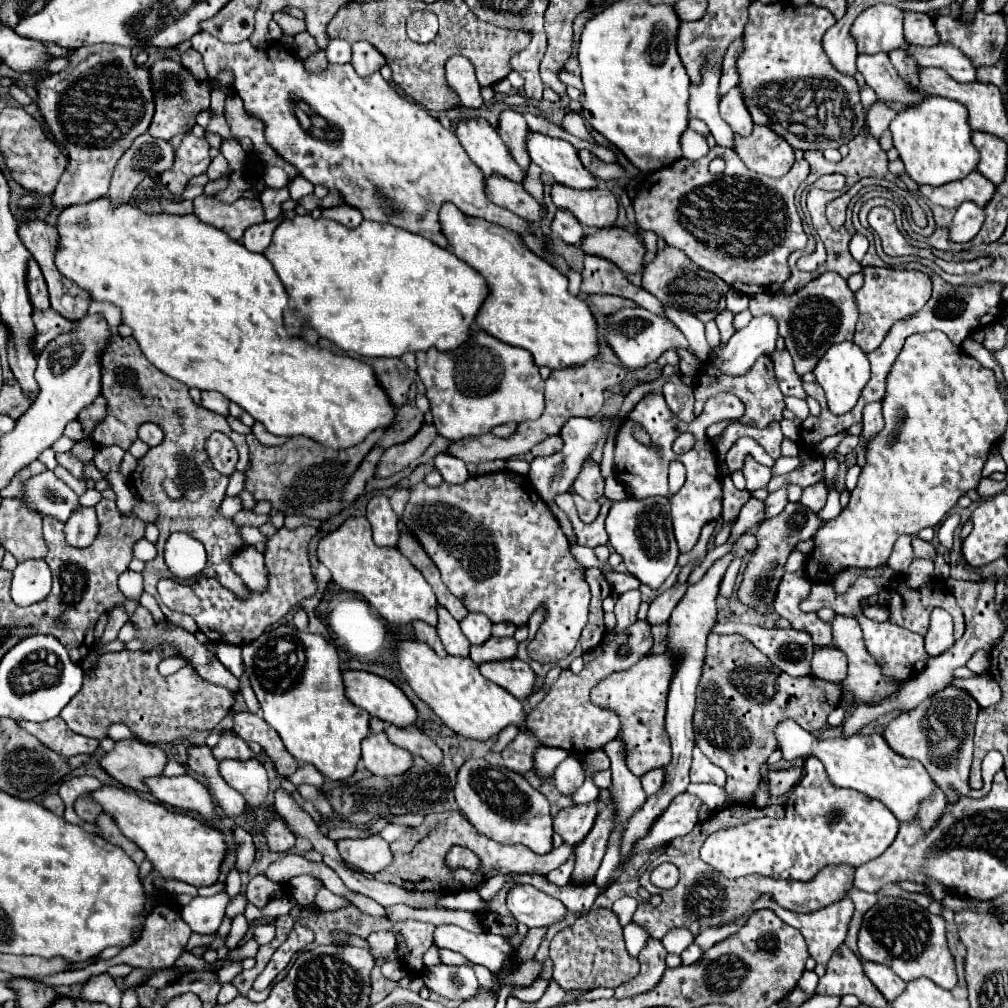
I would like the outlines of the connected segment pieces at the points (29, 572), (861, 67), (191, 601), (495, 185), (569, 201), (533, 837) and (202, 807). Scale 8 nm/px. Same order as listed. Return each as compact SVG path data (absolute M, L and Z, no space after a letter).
M26 560L18 564L12 578L12 600L18 606L30 606L46 598L52 588L52 574L44 560Z
M886 52L858 54L856 64L858 64L858 72L864 76L866 84L876 92L876 96L880 100L892 102L896 106L894 108L896 112L922 102L924 92L910 90L906 86L906 82L902 82L902 78L898 78Z
M300 526L298 530L280 528L272 538L268 538L264 560L268 570L268 586L264 592L248 592L248 598L236 598L226 586L220 586L216 578L198 578L194 584L184 586L176 580L160 580L158 594L160 600L170 608L192 616L198 630L206 634L210 642L226 642L244 646L256 640L270 624L276 624L292 606L300 604L304 598L316 592L316 580L308 562L308 542L316 534L312 526Z
M500 174L486 176L486 194L492 202L528 218L530 222L538 222L542 218L540 204L524 190L524 186L508 178L500 178Z
M552 184L552 202L558 208L568 208L580 224L590 228L612 226L618 214L618 202L606 188L572 190L570 186Z
M484 758L466 760L456 774L454 796L460 812L484 836L500 844L524 844L538 854L552 850L550 804L520 774L504 766L492 766Z
M188 774L176 778L168 778L168 776L146 778L146 786L162 804L188 812L198 812L208 820L218 818L218 808L214 806L208 788L200 780Z

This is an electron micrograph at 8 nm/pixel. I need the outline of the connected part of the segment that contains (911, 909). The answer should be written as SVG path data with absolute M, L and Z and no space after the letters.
M882 896L864 914L862 928L858 934L858 952L864 960L886 964L904 982L924 976L946 990L956 986L954 958L950 958L950 950L946 946L946 922L942 916L924 910L914 900Z

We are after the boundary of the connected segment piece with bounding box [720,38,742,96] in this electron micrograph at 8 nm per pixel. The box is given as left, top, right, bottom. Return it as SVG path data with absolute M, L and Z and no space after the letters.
M738 38L736 42L732 42L732 46L726 52L724 58L724 66L722 66L722 76L720 76L720 96L728 94L728 90L732 90L738 84L738 72L736 72L736 56L742 50L742 40Z

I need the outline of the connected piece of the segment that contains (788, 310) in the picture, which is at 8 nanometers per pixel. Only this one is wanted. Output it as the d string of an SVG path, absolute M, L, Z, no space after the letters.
M824 272L820 278L812 280L810 284L806 284L802 290L798 290L792 296L784 296L784 294L754 294L754 296L749 297L749 310L754 316L772 314L776 318L778 332L786 340L786 348L790 350L790 354L794 358L794 368L796 368L796 372L800 376L804 376L806 372L812 372L814 366L818 364L818 360L822 358L822 354L832 344L852 340L854 326L856 326L856 320L858 320L854 292L848 288L848 282L844 278L840 278L840 274L836 274L836 272Z

